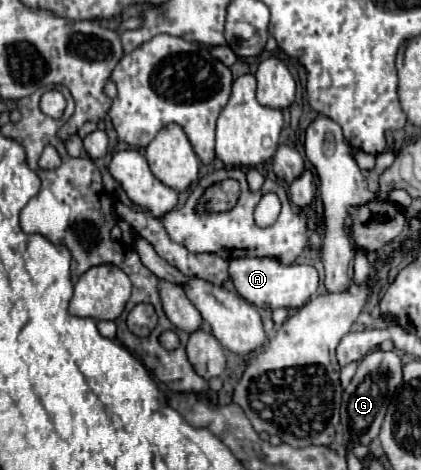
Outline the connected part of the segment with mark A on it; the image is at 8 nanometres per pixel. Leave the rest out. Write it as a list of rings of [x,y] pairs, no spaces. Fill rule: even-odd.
[[[247,256],[235,258],[229,264],[229,274],[237,292],[257,308],[265,310],[275,310],[281,306],[285,306],[287,310],[297,310],[317,292],[319,286],[319,274],[313,266],[309,264],[283,266],[273,258],[247,258]]]

